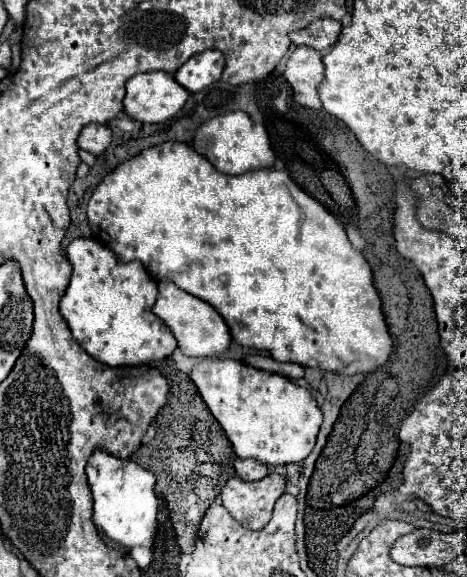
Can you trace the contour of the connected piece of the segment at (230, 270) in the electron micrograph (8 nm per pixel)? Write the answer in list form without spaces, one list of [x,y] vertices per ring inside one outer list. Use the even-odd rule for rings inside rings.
[[[164,142],[160,146],[150,146],[150,148],[142,150],[140,154],[136,154],[134,158],[116,166],[94,190],[86,212],[88,212],[88,222],[92,228],[92,234],[100,244],[112,248],[122,262],[140,260],[154,280],[172,280],[178,288],[212,304],[226,320],[226,324],[238,344],[252,346],[258,350],[270,350],[272,354],[284,354],[286,358],[290,356],[290,362],[298,362],[304,366],[330,370],[330,372],[338,372],[338,374],[376,372],[378,368],[384,366],[384,362],[390,356],[392,338],[388,334],[388,326],[382,316],[380,296],[372,284],[370,264],[366,262],[366,258],[360,252],[356,252],[352,248],[352,244],[348,242],[346,230],[342,226],[338,226],[334,222],[334,218],[324,214],[318,204],[316,206],[308,204],[302,196],[302,206],[300,206],[300,202],[296,200],[294,190],[292,190],[296,186],[290,182],[292,180],[290,180],[290,176],[286,176],[286,172],[278,172],[274,168],[254,170],[254,172],[246,172],[240,176],[224,176],[224,174],[216,172],[216,168],[212,168],[208,158],[200,156],[192,146],[188,146],[184,142]],[[304,208],[310,208],[310,212],[316,210],[318,216],[312,216],[310,212],[306,214]]]

